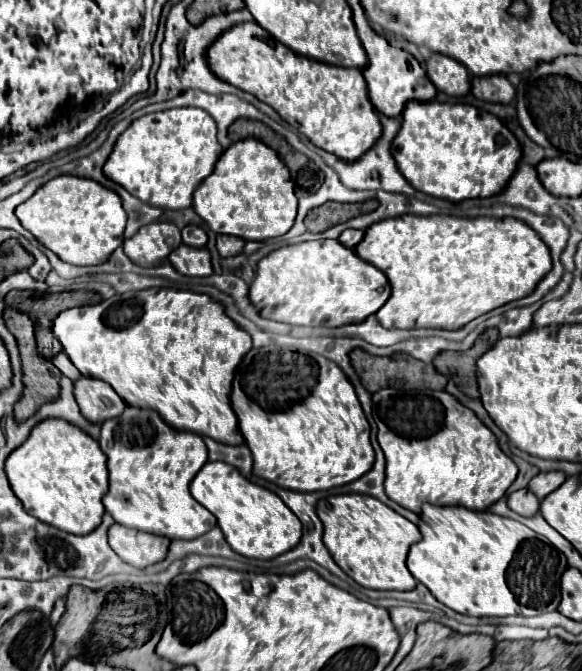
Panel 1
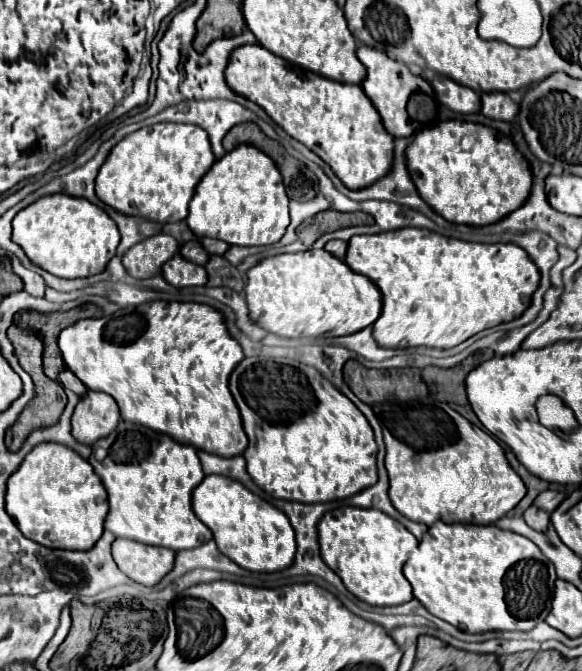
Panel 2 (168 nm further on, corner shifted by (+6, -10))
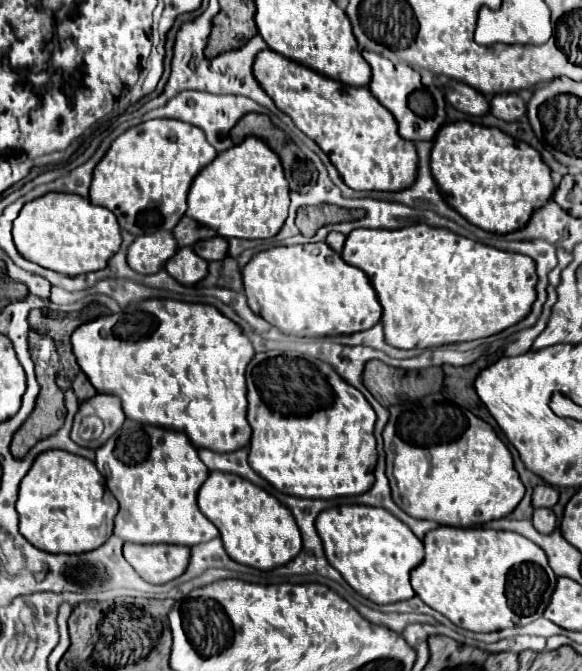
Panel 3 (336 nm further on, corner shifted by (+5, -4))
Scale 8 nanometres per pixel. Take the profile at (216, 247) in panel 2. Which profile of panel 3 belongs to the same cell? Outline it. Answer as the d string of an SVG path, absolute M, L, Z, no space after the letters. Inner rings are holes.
M187 215L177 223L177 227L173 229L173 235L177 239L177 245L183 247L183 245L193 245L195 241L201 241L201 239L211 239L215 237L217 233L193 219L189 219Z

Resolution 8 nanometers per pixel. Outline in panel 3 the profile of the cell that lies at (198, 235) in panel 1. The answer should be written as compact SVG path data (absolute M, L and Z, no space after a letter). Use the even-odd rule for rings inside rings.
M213 237L207 241L197 241L193 245L193 249L205 261L221 261L227 255L227 239L225 237Z

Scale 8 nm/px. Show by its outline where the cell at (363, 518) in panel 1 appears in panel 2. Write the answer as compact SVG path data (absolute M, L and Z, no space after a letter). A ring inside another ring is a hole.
M340 507L318 523L318 543L324 563L342 579L346 589L368 605L402 605L412 599L410 583L402 573L408 555L418 547L416 537L378 509Z

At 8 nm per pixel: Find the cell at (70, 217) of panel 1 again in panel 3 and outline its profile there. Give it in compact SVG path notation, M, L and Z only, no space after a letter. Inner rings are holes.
M47 193L39 199L33 199L23 205L19 217L13 221L13 241L17 251L47 269L53 269L57 273L75 277L83 273L91 273L107 267L107 261L119 251L121 247L121 227L113 213L109 209L93 205L89 199L79 195L67 195L67 193Z

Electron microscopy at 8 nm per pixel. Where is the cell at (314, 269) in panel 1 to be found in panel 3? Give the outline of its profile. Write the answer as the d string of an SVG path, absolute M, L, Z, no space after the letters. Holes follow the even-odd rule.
M325 243L273 247L257 253L243 269L243 285L253 313L289 335L357 333L381 319L381 303L369 277L361 269L347 265Z

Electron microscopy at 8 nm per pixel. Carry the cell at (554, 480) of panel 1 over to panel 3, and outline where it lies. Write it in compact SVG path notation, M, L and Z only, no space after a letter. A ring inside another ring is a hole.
M539 485L533 489L533 507L553 507L559 499L559 493L555 487Z

